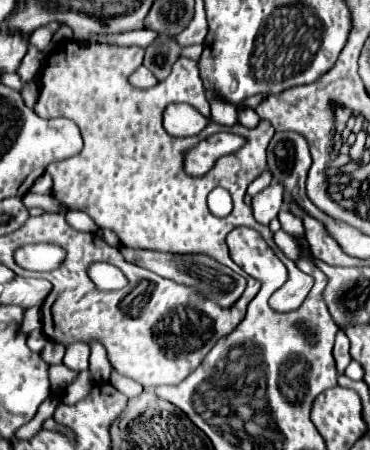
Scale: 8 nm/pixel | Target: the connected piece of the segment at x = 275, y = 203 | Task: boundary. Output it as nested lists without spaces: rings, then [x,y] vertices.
[[[271,182],[265,190],[253,196],[253,202],[251,202],[253,218],[259,224],[269,224],[281,210],[281,204],[283,204],[283,186],[277,182]]]

